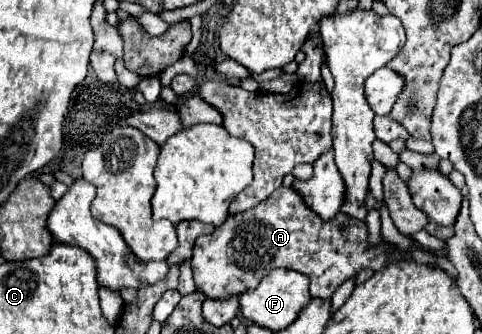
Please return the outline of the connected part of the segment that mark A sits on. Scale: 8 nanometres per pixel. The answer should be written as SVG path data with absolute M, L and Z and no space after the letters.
M279 187L261 205L257 205L241 215L227 217L225 225L217 227L211 235L197 237L195 247L193 247L191 267L193 267L193 279L195 279L197 289L203 291L205 297L209 297L209 299L229 299L233 295L241 295L241 293L257 287L259 281L277 267L295 269L299 273L305 273L311 279L311 297L329 299L337 291L337 287L345 279L355 277L357 271L361 271L365 267L379 271L387 263L403 259L403 253L393 253L393 255L387 253L385 245L387 245L387 241L381 241L377 247L369 247L365 223L343 217L343 213L339 213L333 221L321 221L315 213L309 213L309 209L305 209L305 203L301 201L301 197L297 197L297 193L293 193L291 187Z

